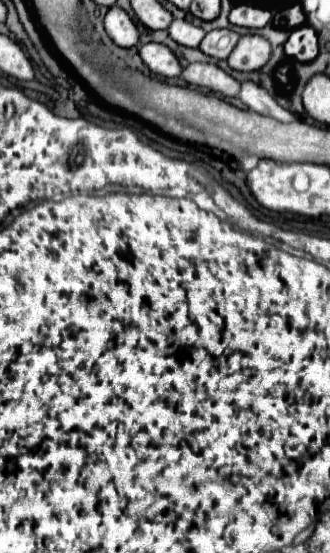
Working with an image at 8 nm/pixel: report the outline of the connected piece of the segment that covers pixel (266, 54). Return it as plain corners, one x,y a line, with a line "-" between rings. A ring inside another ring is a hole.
246,34
238,40
236,48
228,56
228,64
234,70
250,72
260,70
270,58
270,42
260,34

